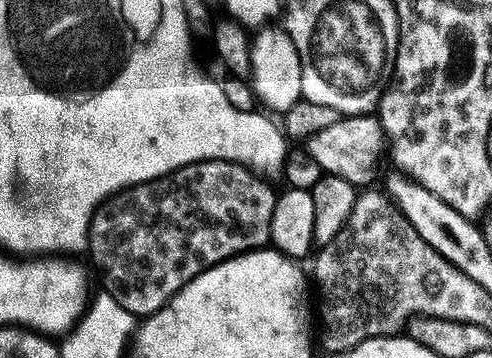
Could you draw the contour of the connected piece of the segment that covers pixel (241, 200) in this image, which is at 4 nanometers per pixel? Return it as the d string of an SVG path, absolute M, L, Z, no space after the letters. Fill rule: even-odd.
M200 160L174 172L168 172L167 175L160 176L157 180L134 184L133 187L110 196L93 213L89 223L89 239L87 241L87 253L89 252L98 274L101 275L100 287L109 292L111 298L115 298L115 302L119 302L119 306L123 306L123 310L127 310L134 318L144 318L151 315L152 312L158 312L184 284L191 282L199 273L214 268L217 264L222 264L232 256L242 256L245 252L256 252L258 248L266 247L270 243L271 214L275 210L277 196L261 180L264 179L258 173L243 164L232 164L229 160Z

